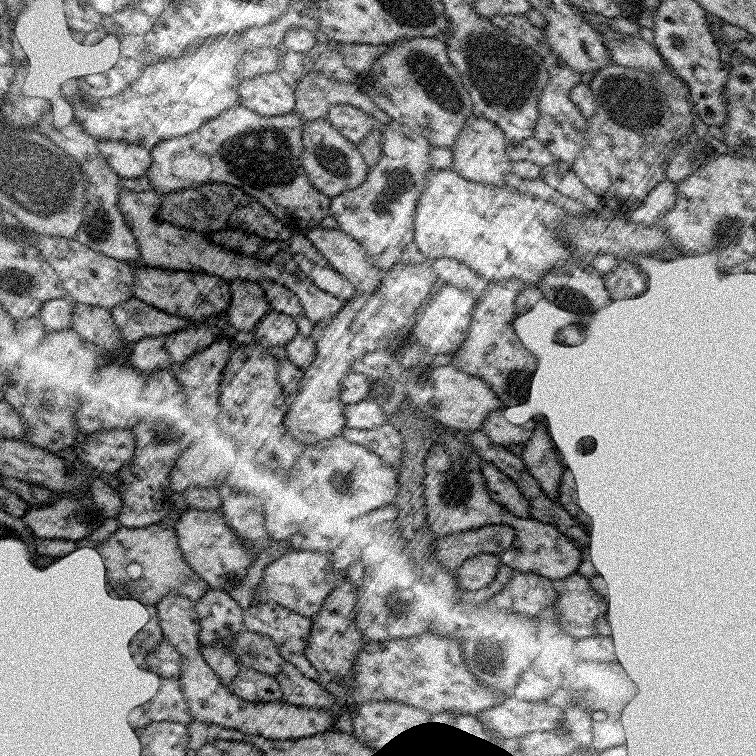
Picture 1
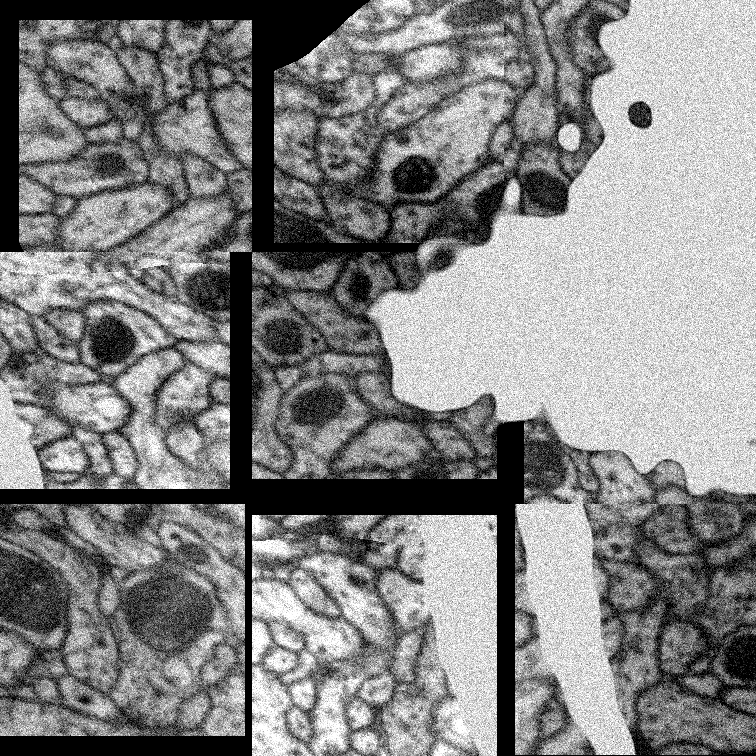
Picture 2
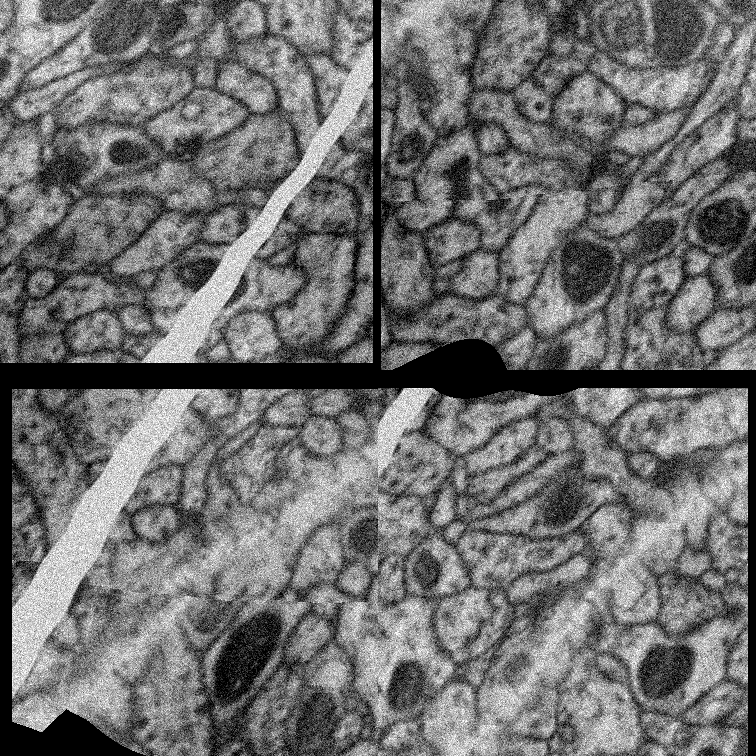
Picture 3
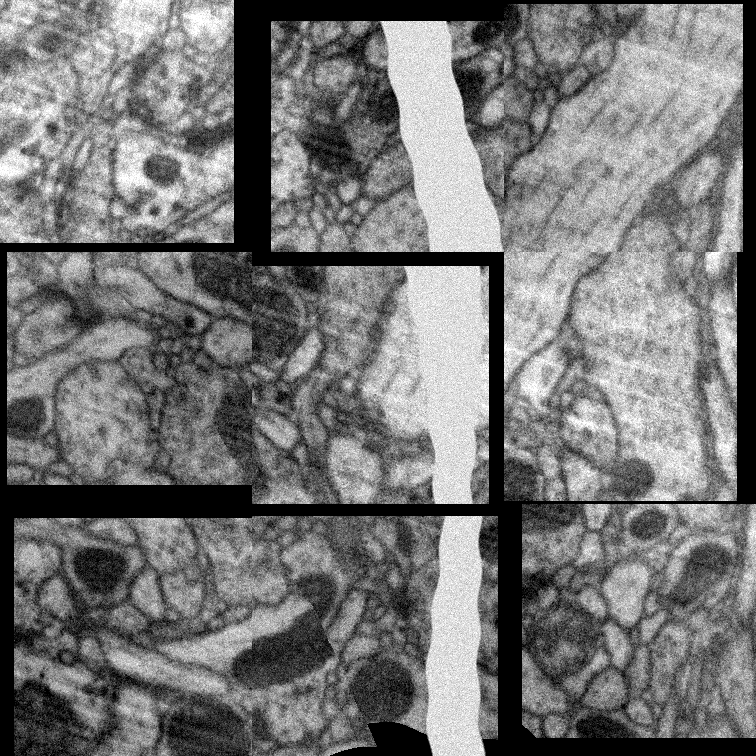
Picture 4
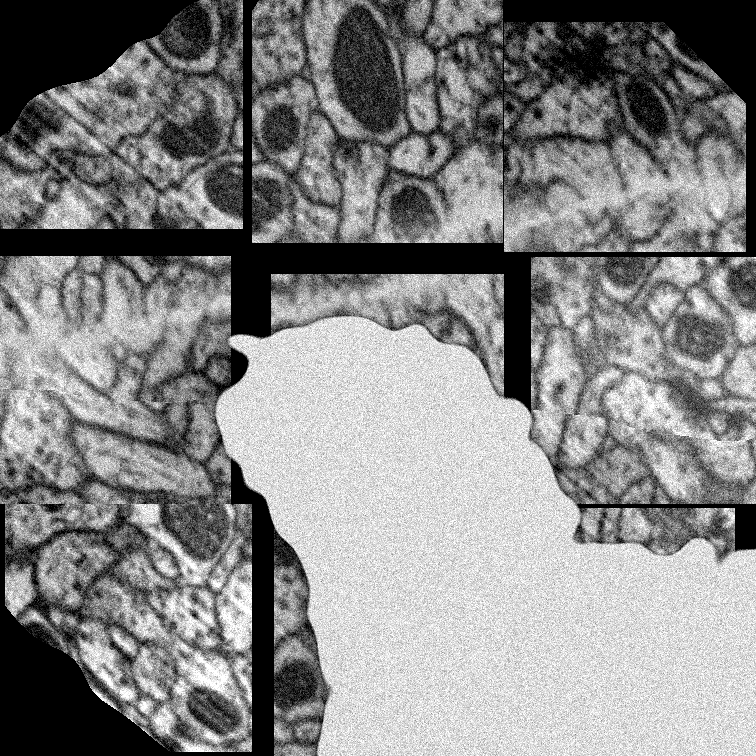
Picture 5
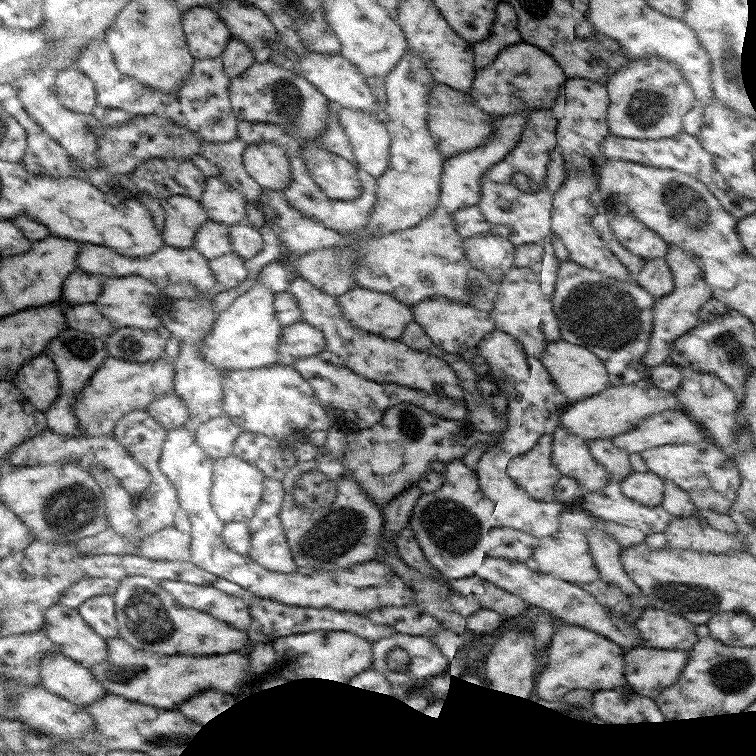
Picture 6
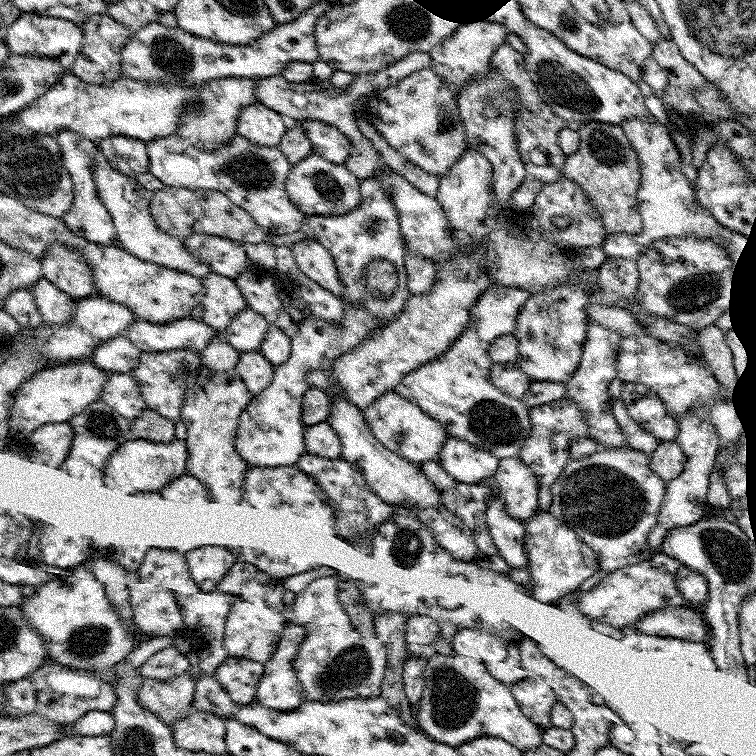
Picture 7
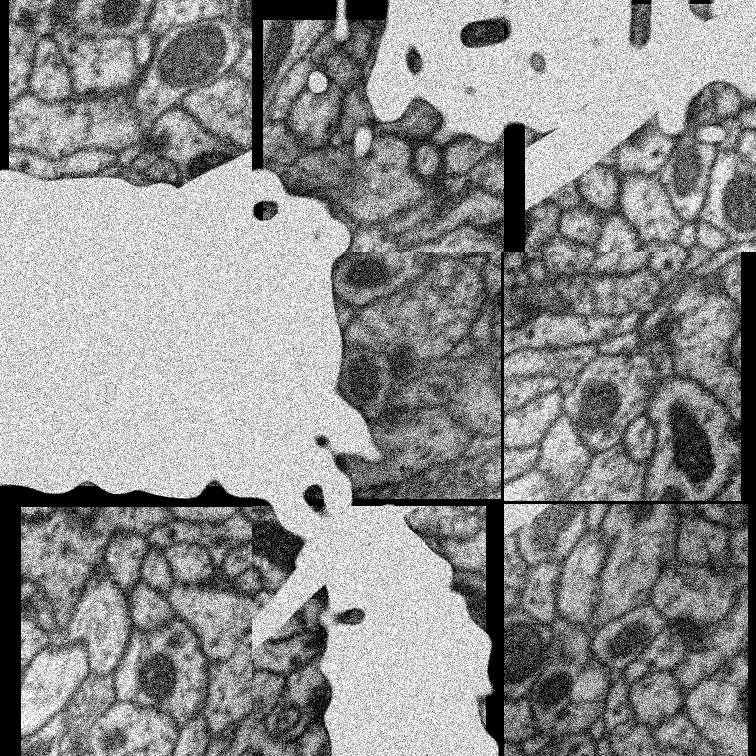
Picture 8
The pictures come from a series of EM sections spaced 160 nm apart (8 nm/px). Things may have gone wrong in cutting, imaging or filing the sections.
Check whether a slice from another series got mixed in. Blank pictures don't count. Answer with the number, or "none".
4

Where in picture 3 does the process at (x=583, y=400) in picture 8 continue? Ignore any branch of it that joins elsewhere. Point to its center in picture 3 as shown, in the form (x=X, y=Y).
(x=414, y=463)

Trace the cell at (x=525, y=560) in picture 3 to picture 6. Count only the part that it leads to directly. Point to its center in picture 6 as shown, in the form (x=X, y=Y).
(x=523, y=309)

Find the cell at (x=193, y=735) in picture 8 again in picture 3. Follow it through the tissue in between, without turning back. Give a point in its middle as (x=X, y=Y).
(x=390, y=586)

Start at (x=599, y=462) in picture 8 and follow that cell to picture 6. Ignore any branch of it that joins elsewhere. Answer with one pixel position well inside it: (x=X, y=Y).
(x=683, y=153)

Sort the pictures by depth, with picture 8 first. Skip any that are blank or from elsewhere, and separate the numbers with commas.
8, 3, 6, 7, 1, 2, 5

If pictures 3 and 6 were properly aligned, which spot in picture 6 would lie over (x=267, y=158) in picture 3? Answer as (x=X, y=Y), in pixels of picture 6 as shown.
(x=429, y=127)

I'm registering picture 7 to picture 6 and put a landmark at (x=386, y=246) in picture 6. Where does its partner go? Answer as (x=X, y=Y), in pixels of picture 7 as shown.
(x=411, y=362)

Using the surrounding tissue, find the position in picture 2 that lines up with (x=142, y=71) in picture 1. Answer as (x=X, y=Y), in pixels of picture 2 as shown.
(x=378, y=136)

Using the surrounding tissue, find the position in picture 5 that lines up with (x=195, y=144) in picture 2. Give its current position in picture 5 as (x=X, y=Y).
(x=185, y=410)

